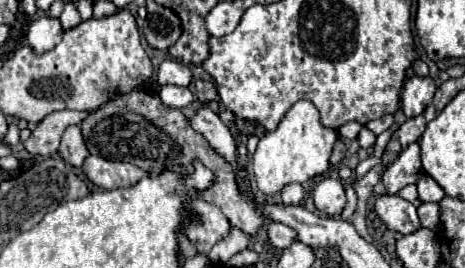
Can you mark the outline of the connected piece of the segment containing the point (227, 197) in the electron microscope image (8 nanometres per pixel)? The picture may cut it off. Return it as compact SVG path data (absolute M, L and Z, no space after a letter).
M143 90L123 94L97 112L89 114L81 122L81 132L87 142L87 150L93 156L103 156L107 160L127 160L139 168L143 168L149 174L161 174L165 170L175 172L177 176L189 176L195 172L193 162L203 162L213 174L215 180L211 188L199 192L199 196L215 206L221 208L221 212L229 218L231 226L241 228L245 234L257 234L263 226L261 214L245 204L239 196L239 188L235 182L235 176L231 172L231 166L209 146L209 142L191 128L189 120L183 116L181 110L173 110L161 104L157 94L147 94Z

